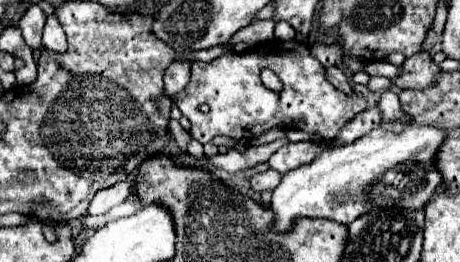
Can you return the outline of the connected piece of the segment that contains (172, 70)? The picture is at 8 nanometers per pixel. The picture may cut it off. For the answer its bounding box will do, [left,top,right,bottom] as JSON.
[164,62,190,98]

